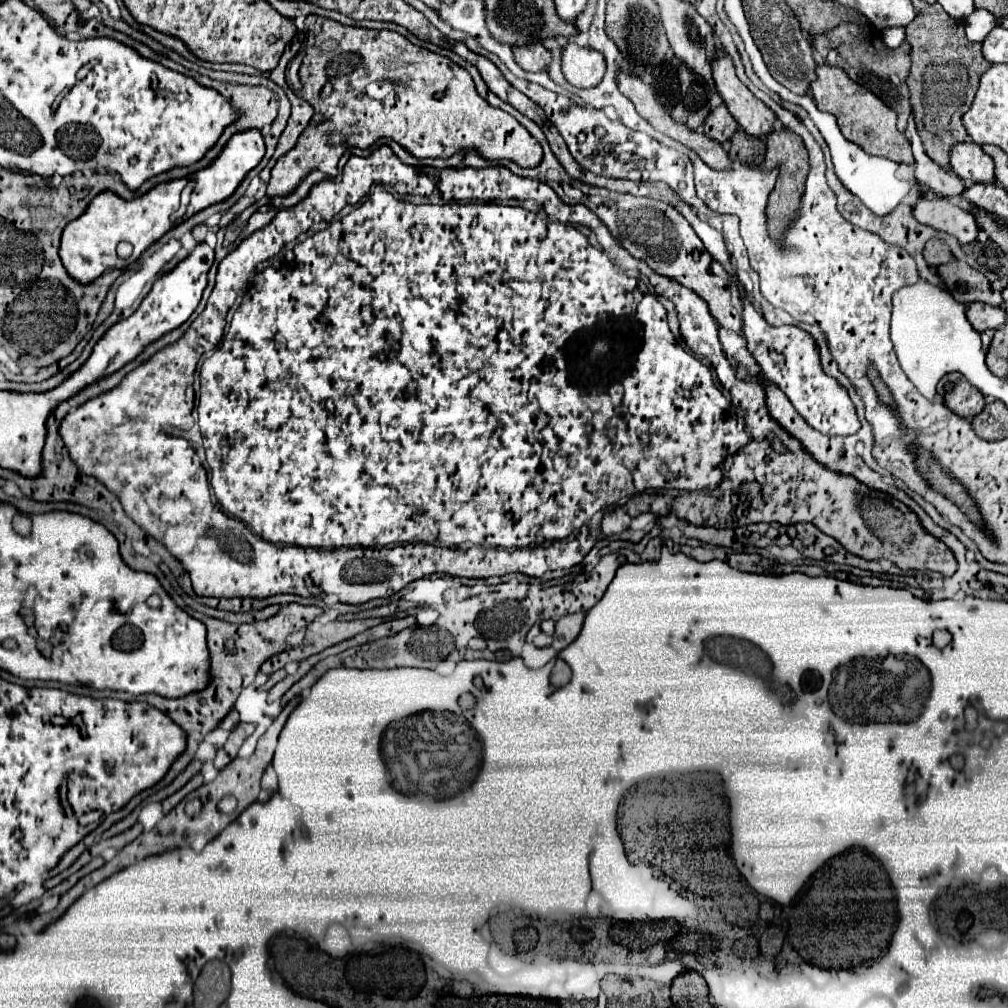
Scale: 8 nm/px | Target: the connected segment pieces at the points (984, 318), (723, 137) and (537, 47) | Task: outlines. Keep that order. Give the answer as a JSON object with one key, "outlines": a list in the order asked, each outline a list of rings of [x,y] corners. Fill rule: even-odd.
{"outlines":[[[[973,302],[967,308],[967,318],[971,322],[971,326],[977,332],[985,332],[989,328],[997,330],[999,326],[1003,326],[1005,322],[1005,312],[1003,308],[995,308],[995,306],[987,306],[983,302]]],[[[721,104],[719,108],[715,108],[709,116],[707,116],[707,122],[703,126],[703,132],[711,138],[711,140],[717,140],[717,142],[729,142],[729,138],[737,132],[737,122],[735,118],[729,114],[729,110]]],[[[539,42],[525,44],[525,46],[511,46],[515,62],[527,70],[527,72],[539,72],[547,68],[547,62],[551,62],[549,50],[545,50]]]]}

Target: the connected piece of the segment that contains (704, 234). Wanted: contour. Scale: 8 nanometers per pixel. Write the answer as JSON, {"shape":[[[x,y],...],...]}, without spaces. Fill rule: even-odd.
{"shape":[[[697,216],[697,236],[703,240],[707,252],[721,264],[721,266],[731,266],[729,262],[729,252],[725,248],[725,240],[723,240],[723,234],[717,232],[715,228],[711,228],[705,220],[701,220]]]}

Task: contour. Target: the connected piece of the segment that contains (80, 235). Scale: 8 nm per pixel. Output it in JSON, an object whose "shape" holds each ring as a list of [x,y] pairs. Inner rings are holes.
{"shape":[[[173,180],[155,186],[145,196],[139,196],[131,202],[123,202],[123,198],[115,198],[115,194],[101,194],[99,198],[95,198],[89,210],[77,220],[69,222],[63,230],[59,258],[67,274],[79,284],[91,284],[109,268],[127,268],[129,264],[133,264],[141,256],[141,252],[145,252],[163,234],[175,228],[175,222],[171,224],[169,216],[179,208],[179,194],[183,188],[185,188],[185,180]],[[121,240],[133,244],[133,254],[127,260],[119,260],[115,254],[115,248]]]}

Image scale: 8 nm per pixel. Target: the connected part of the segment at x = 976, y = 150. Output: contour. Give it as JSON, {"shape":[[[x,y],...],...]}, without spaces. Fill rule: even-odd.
{"shape":[[[971,140],[959,142],[957,146],[951,148],[949,166],[967,184],[975,184],[975,182],[991,184],[991,182],[995,182],[995,176],[993,176],[995,166],[991,162],[991,156],[987,156],[983,152],[983,148]]]}

